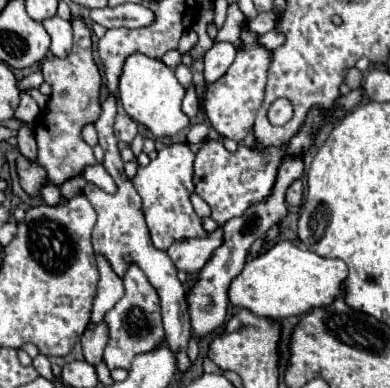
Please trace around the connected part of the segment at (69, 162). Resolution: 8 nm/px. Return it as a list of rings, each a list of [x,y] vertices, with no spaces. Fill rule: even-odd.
[[[72,17],[74,47],[68,57],[58,59],[48,55],[42,63],[44,81],[52,85],[52,95],[46,109],[34,121],[34,135],[38,143],[38,155],[34,161],[26,157],[16,159],[16,171],[20,175],[20,185],[30,197],[40,197],[40,189],[48,183],[62,185],[72,177],[82,175],[84,167],[96,165],[92,147],[82,139],[82,127],[96,123],[100,115],[100,89],[102,77],[100,69],[92,57],[92,33],[82,17]],[[56,119],[56,121],[54,121]]]

